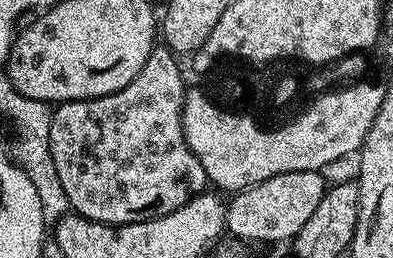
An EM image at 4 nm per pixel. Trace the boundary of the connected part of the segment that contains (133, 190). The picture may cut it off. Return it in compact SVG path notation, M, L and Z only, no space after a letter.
M157 45L153 49L152 55L146 60L140 75L134 80L130 80L130 84L126 84L126 88L101 98L61 102L53 109L50 120L50 156L54 156L54 168L58 168L58 180L62 180L62 189L66 192L66 200L75 213L95 222L105 222L111 226L125 226L131 222L145 222L148 218L162 218L165 214L185 206L195 194L205 193L206 187L209 185L208 177L198 156L194 156L194 152L186 144L184 135L182 112L184 111L186 85L184 86L184 78L180 75L180 66L176 62L179 62L177 55L173 54L167 46Z

